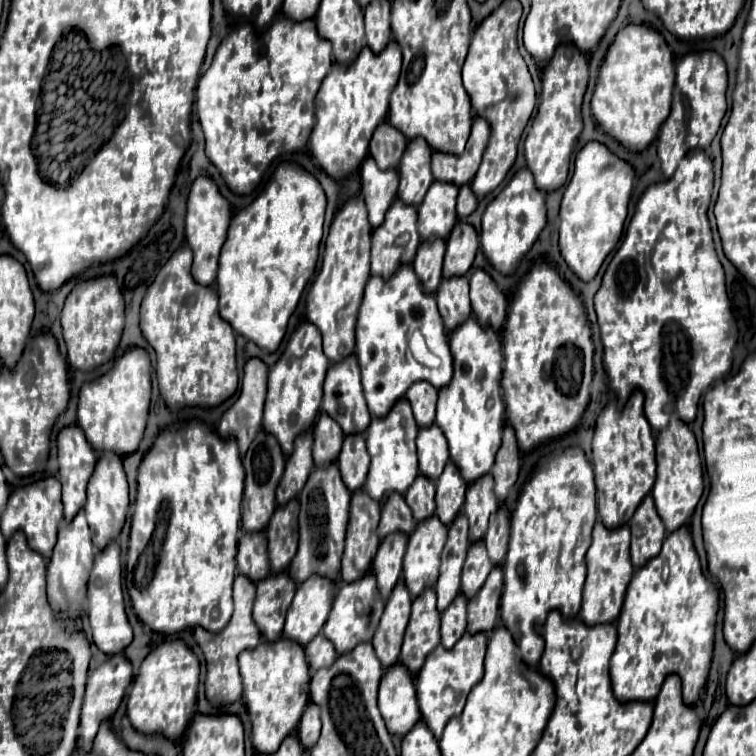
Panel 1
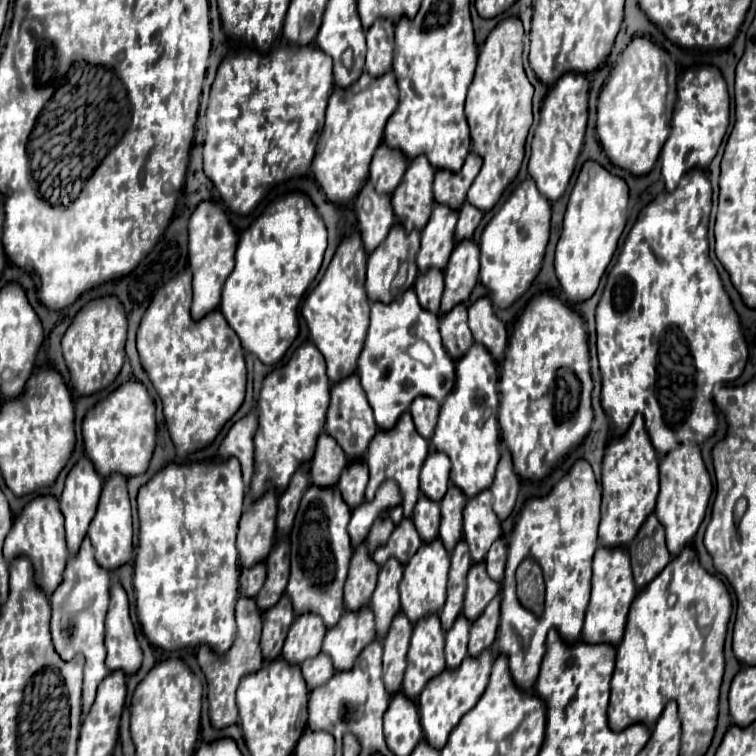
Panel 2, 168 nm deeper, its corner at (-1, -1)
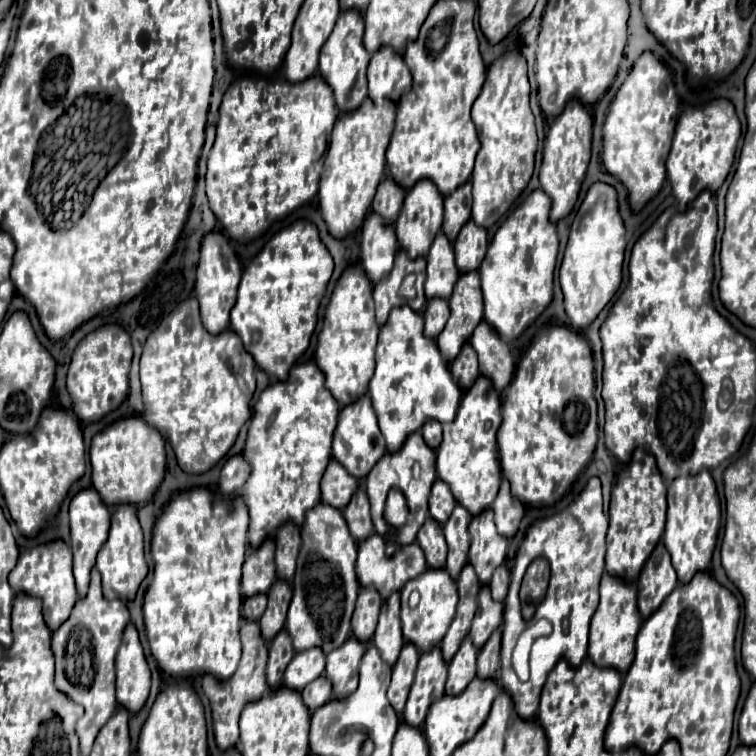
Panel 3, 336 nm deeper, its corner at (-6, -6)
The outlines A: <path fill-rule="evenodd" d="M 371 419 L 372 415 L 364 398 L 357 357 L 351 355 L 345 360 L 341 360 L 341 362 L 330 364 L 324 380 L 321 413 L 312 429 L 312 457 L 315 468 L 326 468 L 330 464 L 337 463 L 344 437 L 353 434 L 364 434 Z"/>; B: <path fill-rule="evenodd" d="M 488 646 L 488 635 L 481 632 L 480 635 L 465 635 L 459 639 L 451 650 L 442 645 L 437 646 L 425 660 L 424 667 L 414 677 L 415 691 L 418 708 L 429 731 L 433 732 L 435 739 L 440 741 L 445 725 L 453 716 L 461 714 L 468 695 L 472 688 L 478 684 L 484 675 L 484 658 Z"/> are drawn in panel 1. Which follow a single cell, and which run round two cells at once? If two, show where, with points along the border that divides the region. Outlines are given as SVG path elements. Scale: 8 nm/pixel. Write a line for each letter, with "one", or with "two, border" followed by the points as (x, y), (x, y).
A: two, border (321, 412), (327, 414), (340, 427), (344, 436)
B: one

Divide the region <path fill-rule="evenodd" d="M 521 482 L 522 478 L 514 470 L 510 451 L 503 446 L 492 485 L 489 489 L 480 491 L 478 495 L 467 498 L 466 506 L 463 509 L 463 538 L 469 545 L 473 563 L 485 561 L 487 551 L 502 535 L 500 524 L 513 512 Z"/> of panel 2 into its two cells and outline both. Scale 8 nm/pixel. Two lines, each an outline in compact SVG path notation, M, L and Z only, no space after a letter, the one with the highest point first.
M503 446L496 473L489 488L491 491L491 508L494 509L500 522L505 521L513 512L521 482L522 478L514 470L510 451Z
M483 489L474 497L467 498L466 506L463 509L463 538L469 545L469 552L473 563L485 561L487 551L500 538L501 522L491 508L491 491Z

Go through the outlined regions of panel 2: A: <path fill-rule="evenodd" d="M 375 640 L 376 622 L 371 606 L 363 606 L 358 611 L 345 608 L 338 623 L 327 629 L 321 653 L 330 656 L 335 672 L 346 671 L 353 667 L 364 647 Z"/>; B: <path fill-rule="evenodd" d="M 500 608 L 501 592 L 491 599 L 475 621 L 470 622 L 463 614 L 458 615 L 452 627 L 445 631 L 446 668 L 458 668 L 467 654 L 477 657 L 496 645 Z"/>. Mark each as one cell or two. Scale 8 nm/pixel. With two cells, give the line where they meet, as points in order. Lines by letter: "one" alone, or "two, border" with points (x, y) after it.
A: one
B: two, border (471, 622), (466, 641), (468, 653)

